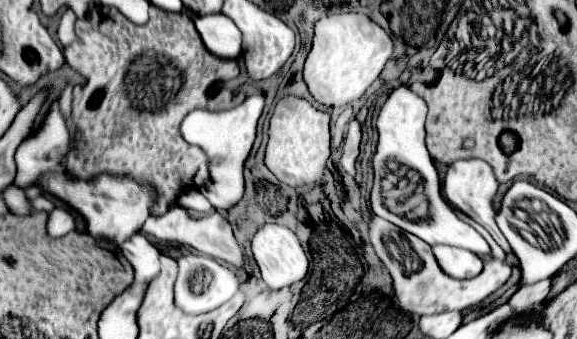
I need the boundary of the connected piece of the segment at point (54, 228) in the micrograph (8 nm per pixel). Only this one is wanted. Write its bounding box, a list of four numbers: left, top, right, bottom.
[47,209,75,237]

